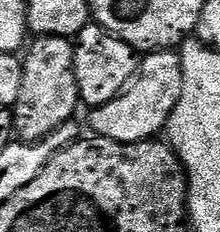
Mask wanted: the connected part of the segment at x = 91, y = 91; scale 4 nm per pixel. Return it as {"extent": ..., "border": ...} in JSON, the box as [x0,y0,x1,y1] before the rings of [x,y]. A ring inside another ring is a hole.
{"extent":[73,21,139,109],"border":[[[91,21],[75,36],[73,43],[75,61],[75,81],[79,89],[81,103],[92,109],[107,105],[115,96],[120,95],[139,71],[139,55],[127,41],[112,35],[100,23]]]}

